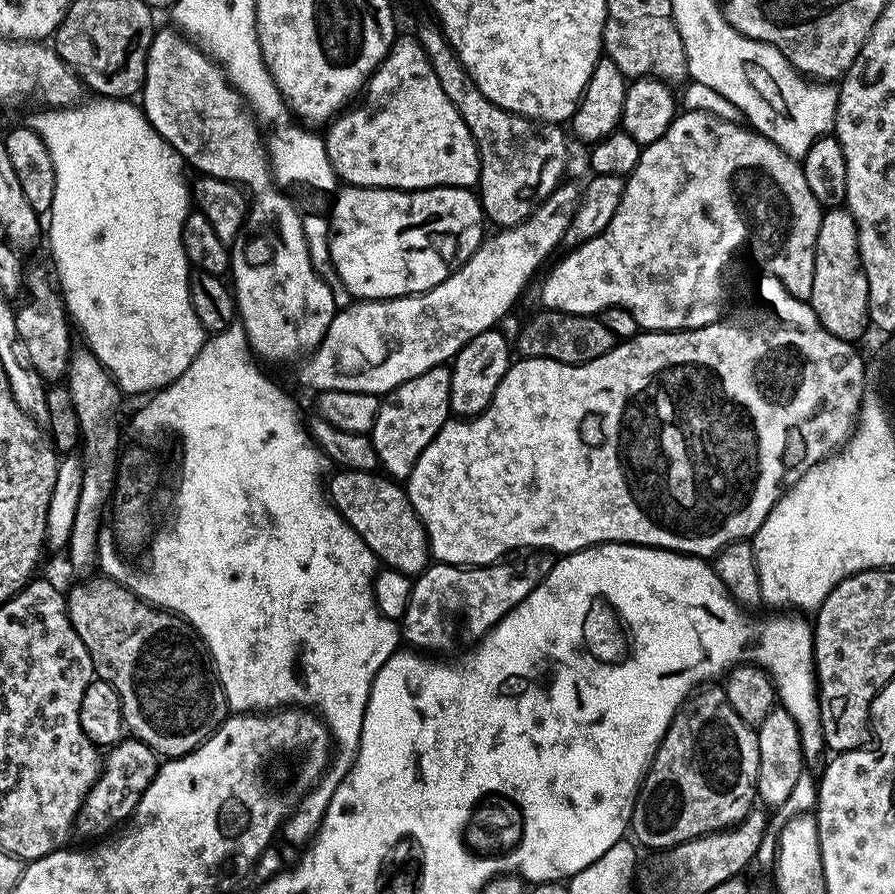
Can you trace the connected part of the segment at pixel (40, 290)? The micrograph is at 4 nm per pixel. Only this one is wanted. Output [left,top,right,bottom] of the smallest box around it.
[16,280,74,382]

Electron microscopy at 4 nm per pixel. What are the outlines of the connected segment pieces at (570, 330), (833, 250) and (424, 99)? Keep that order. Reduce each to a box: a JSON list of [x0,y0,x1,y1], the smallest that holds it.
[[514,310,618,364],[810,206,868,342],[323,36,480,189]]

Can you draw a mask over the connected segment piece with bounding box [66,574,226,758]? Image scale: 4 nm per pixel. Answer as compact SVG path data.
M96 574L93 580L84 580L81 584L74 585L72 589L67 589L66 603L70 622L74 626L78 638L82 638L82 642L90 654L95 675L99 679L106 681L110 686L114 686L114 690L118 694L120 705L122 706L122 714L124 715L125 729L135 739L141 740L146 746L150 746L157 757L175 758L177 756L185 756L187 752L193 752L219 726L226 715L224 691L220 681L216 679L215 671L209 657L206 655L206 649L200 643L200 637L196 635L195 630L182 617L176 616L173 612L166 612L163 608L152 607L151 604L148 604L145 600L138 599L133 592L128 591L125 585L117 584L115 580L109 580L100 574Z

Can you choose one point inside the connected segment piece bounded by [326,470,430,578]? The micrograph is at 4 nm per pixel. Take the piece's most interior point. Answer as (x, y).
(377, 508)

